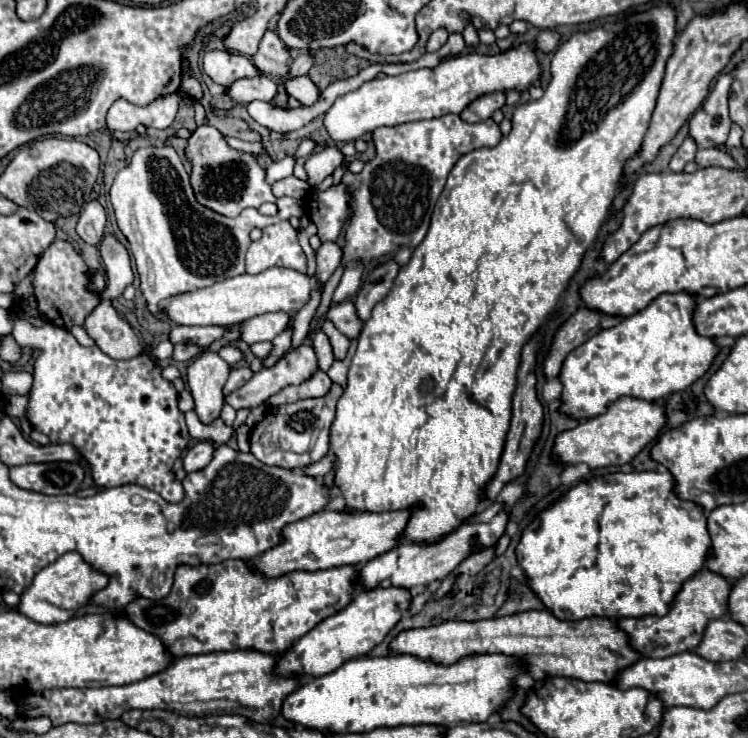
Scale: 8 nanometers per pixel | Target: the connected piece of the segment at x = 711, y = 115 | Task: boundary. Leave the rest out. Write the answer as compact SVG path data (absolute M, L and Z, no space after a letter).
M720 74L714 90L708 94L704 104L690 118L690 138L698 148L716 148L726 142L732 120L728 116L728 90L732 84L730 74Z

